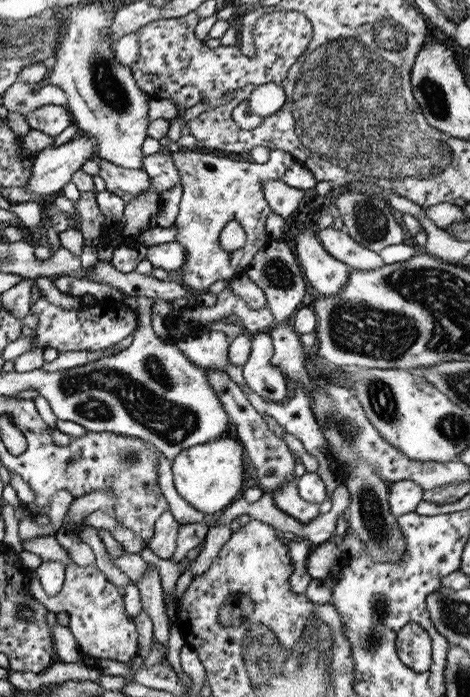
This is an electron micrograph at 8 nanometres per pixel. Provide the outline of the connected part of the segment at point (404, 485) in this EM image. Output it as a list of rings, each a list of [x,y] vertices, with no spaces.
[[[412,480],[389,482],[386,499],[391,515],[399,517],[413,512],[417,504],[423,500],[422,491]]]

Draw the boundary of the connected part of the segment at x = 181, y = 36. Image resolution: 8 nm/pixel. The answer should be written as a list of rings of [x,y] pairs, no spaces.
[[[280,10],[264,14],[255,21],[251,30],[251,40],[255,46],[255,55],[247,57],[233,46],[217,46],[205,48],[203,40],[197,40],[193,34],[195,24],[200,18],[197,11],[191,11],[177,18],[163,18],[153,20],[138,28],[134,33],[137,38],[139,58],[133,62],[130,72],[133,81],[149,98],[168,99],[177,106],[177,115],[180,118],[185,110],[197,103],[207,105],[206,110],[217,108],[224,104],[223,93],[233,92],[246,84],[261,85],[267,83],[279,86],[288,74],[289,68],[302,56],[312,38],[311,23],[301,14],[291,10]]]

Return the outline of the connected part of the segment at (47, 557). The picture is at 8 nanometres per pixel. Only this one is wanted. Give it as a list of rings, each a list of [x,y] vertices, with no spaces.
[[[54,536],[32,537],[29,541],[21,541],[21,547],[23,551],[38,555],[41,561],[59,561],[65,565],[63,585],[55,596],[47,596],[44,593],[36,575],[30,579],[27,588],[31,596],[41,603],[46,611],[65,612],[69,615],[66,627],[71,631],[81,653],[94,657],[96,661],[101,659],[123,663],[137,661],[135,625],[125,612],[120,591],[115,584],[107,581],[103,572],[94,565],[87,567],[75,565]]]

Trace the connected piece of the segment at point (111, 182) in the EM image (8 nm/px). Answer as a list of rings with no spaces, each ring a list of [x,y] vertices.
[[[101,158],[98,176],[103,180],[105,190],[119,196],[124,202],[129,202],[151,187],[144,171],[125,170]]]

